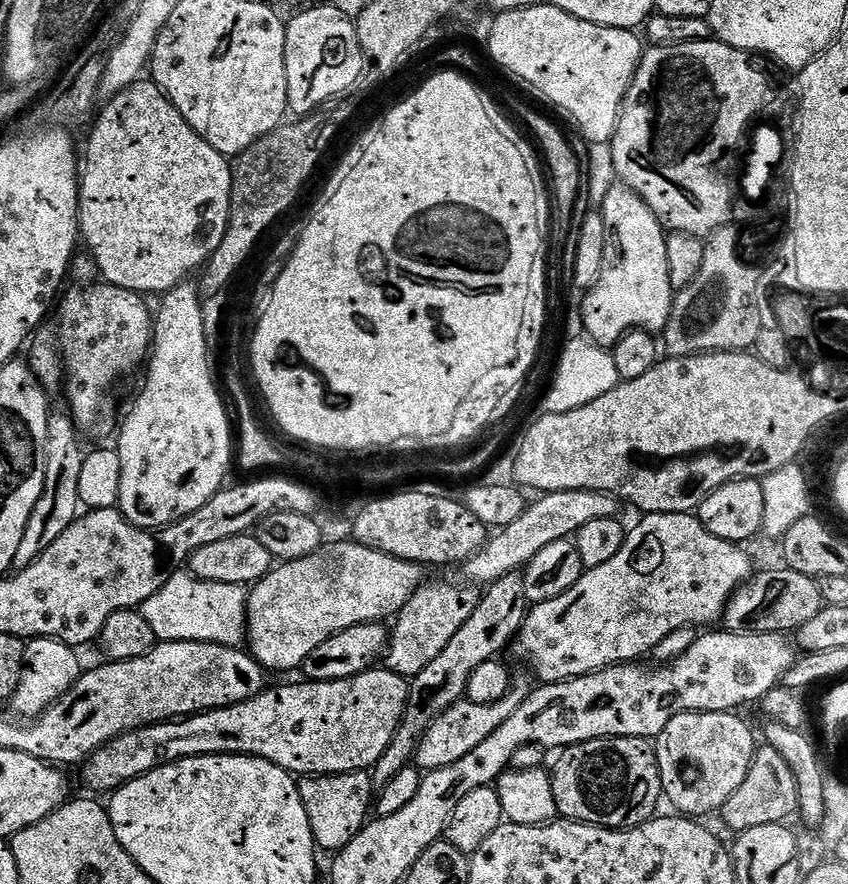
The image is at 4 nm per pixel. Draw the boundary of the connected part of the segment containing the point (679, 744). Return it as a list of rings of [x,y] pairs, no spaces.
[[[734,710],[680,712],[671,718],[654,742],[660,745],[662,760],[676,758],[676,762],[680,762],[680,784],[696,784],[692,792],[700,792],[700,796],[692,800],[692,804],[696,804],[692,812],[706,812],[710,817],[722,810],[746,780],[760,747],[751,726]]]

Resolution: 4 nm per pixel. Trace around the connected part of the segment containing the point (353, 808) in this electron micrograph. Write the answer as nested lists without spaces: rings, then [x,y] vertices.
[[[349,772],[334,776],[304,778],[299,781],[300,796],[310,818],[317,849],[335,853],[344,848],[365,827],[364,815],[370,812],[370,801],[374,796],[372,784],[364,772]]]

